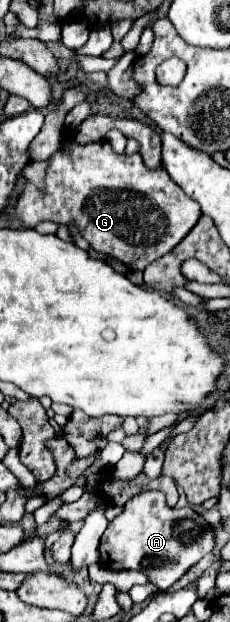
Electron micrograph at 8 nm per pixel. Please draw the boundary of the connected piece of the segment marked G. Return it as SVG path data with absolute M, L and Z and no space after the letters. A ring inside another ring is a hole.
M70 138L50 158L46 192L26 182L16 202L16 216L28 228L44 220L74 222L96 252L124 262L130 270L144 270L196 226L202 210L176 186L164 166L150 170L140 154L116 154L106 140L80 146Z

